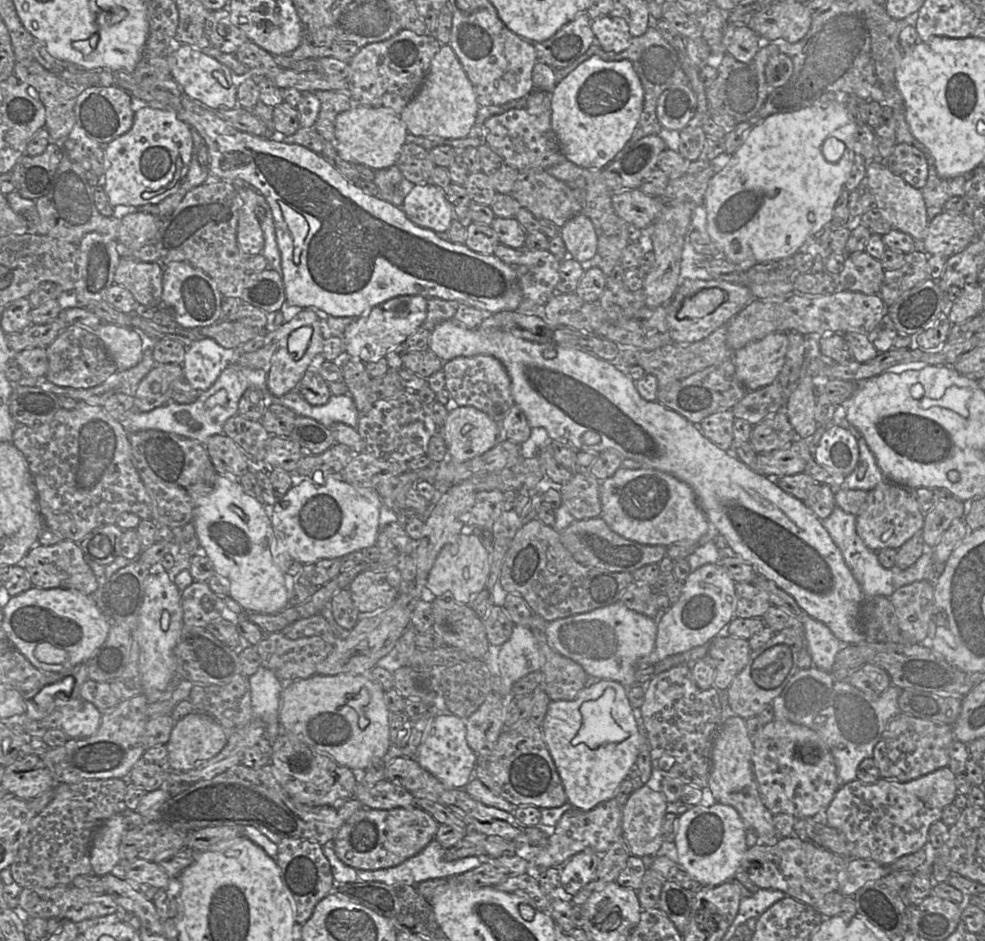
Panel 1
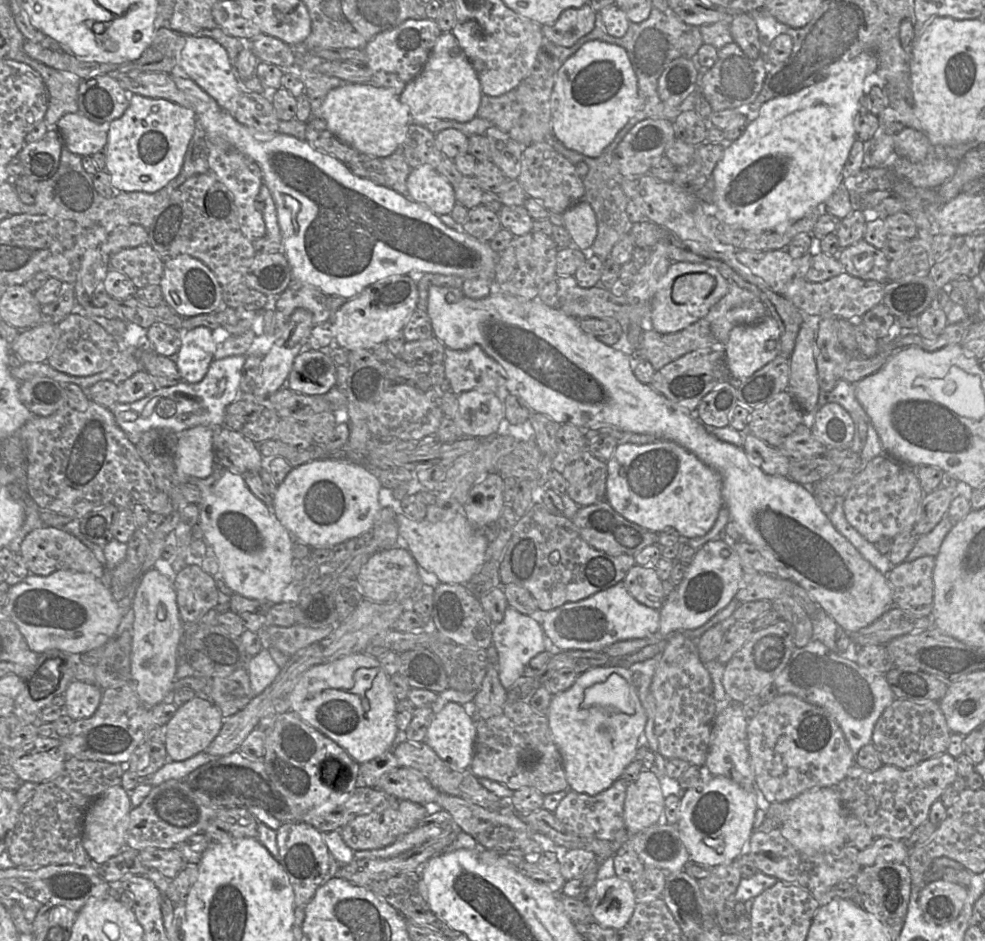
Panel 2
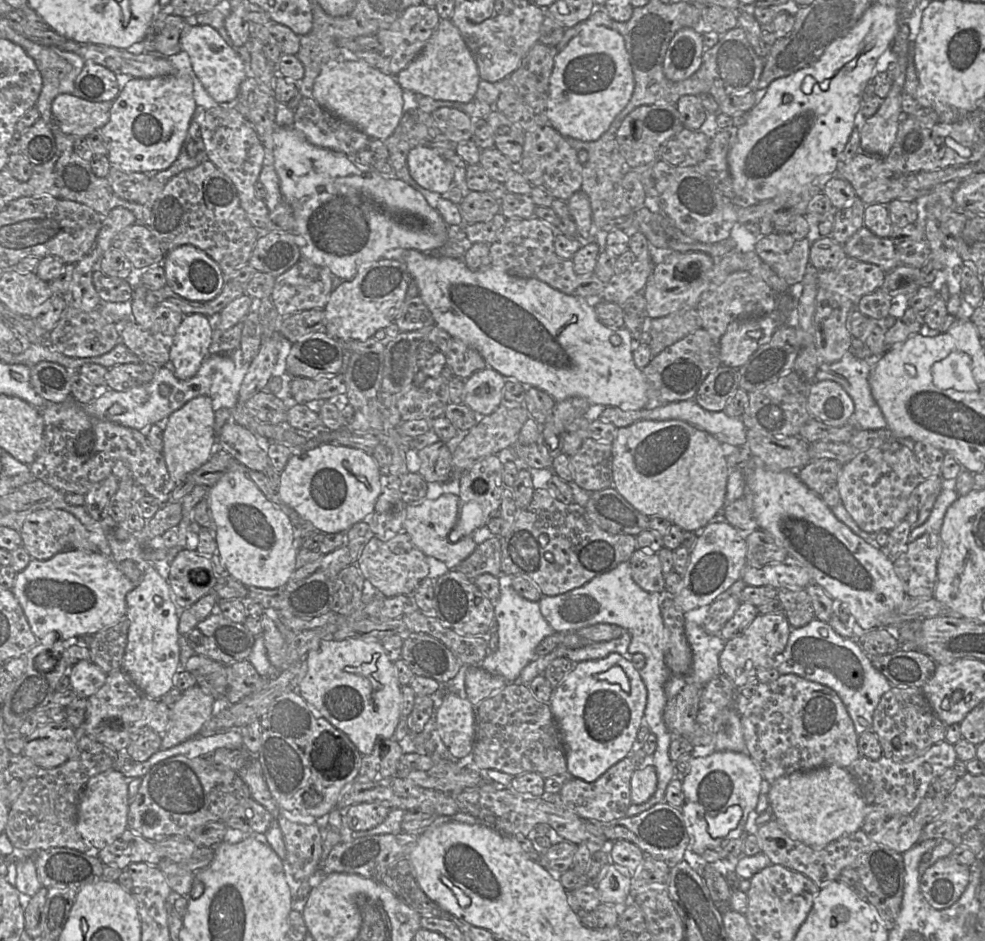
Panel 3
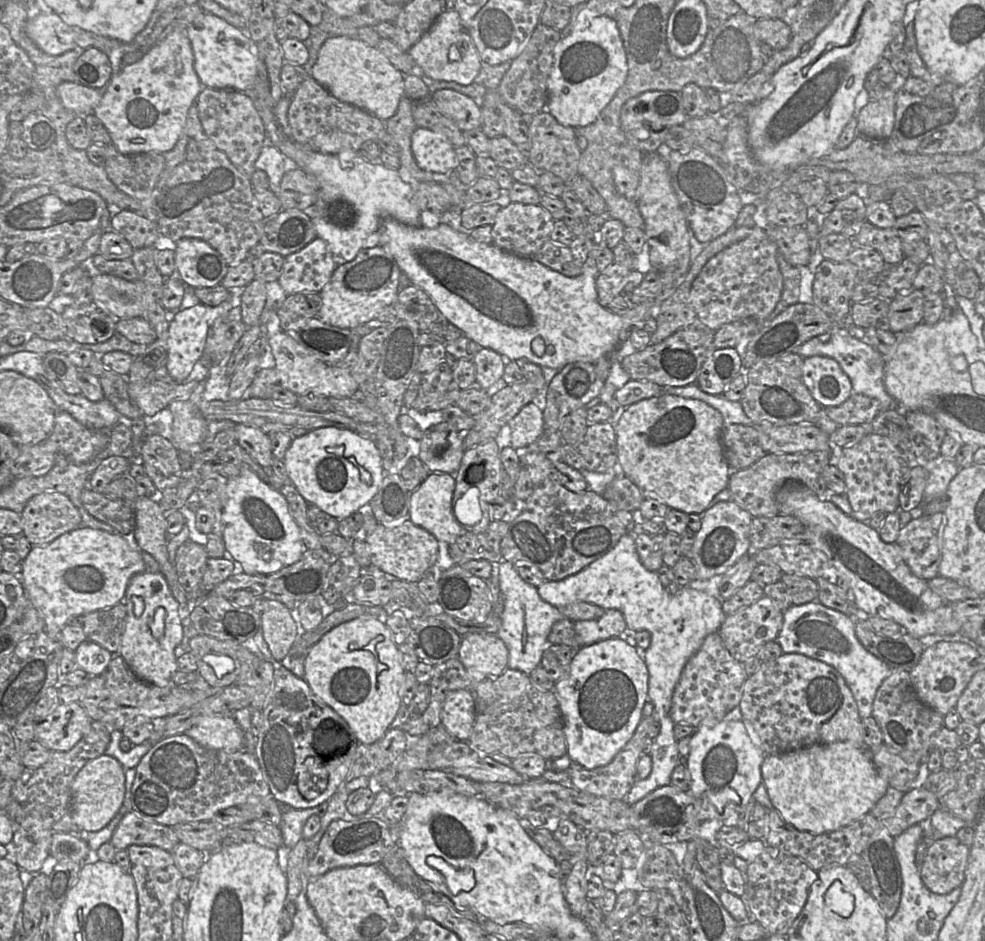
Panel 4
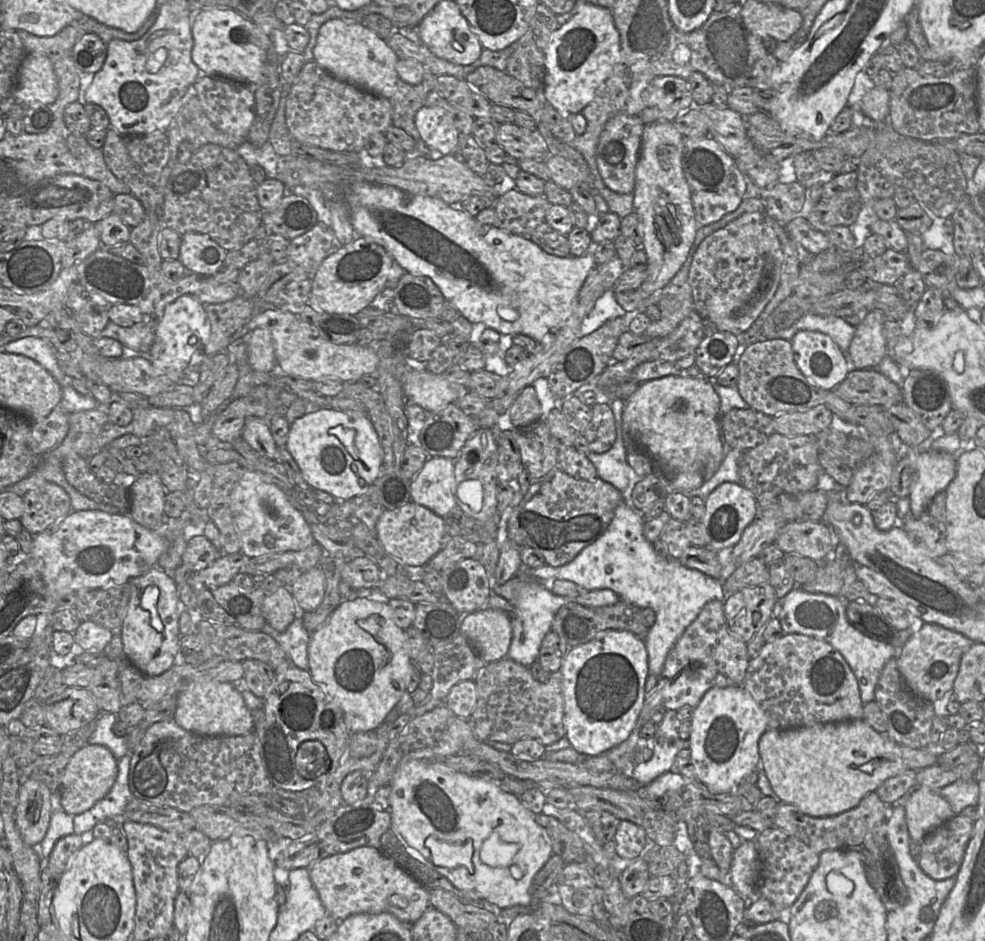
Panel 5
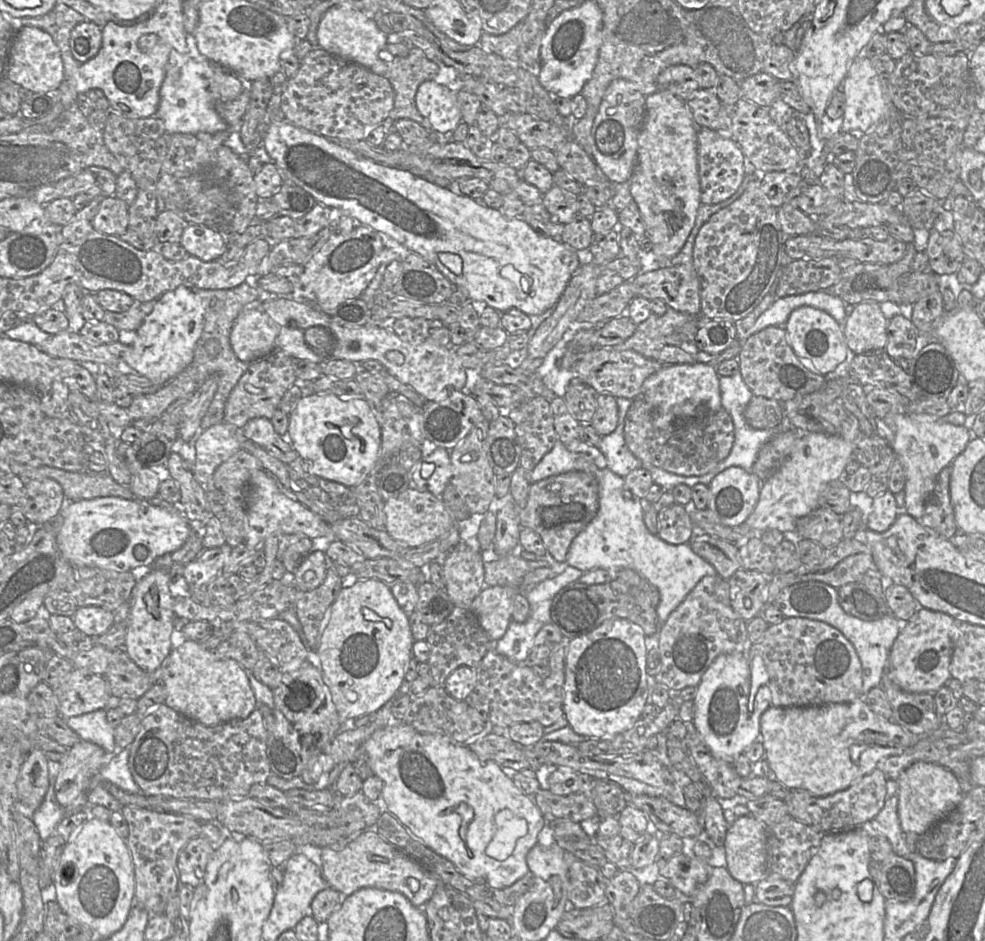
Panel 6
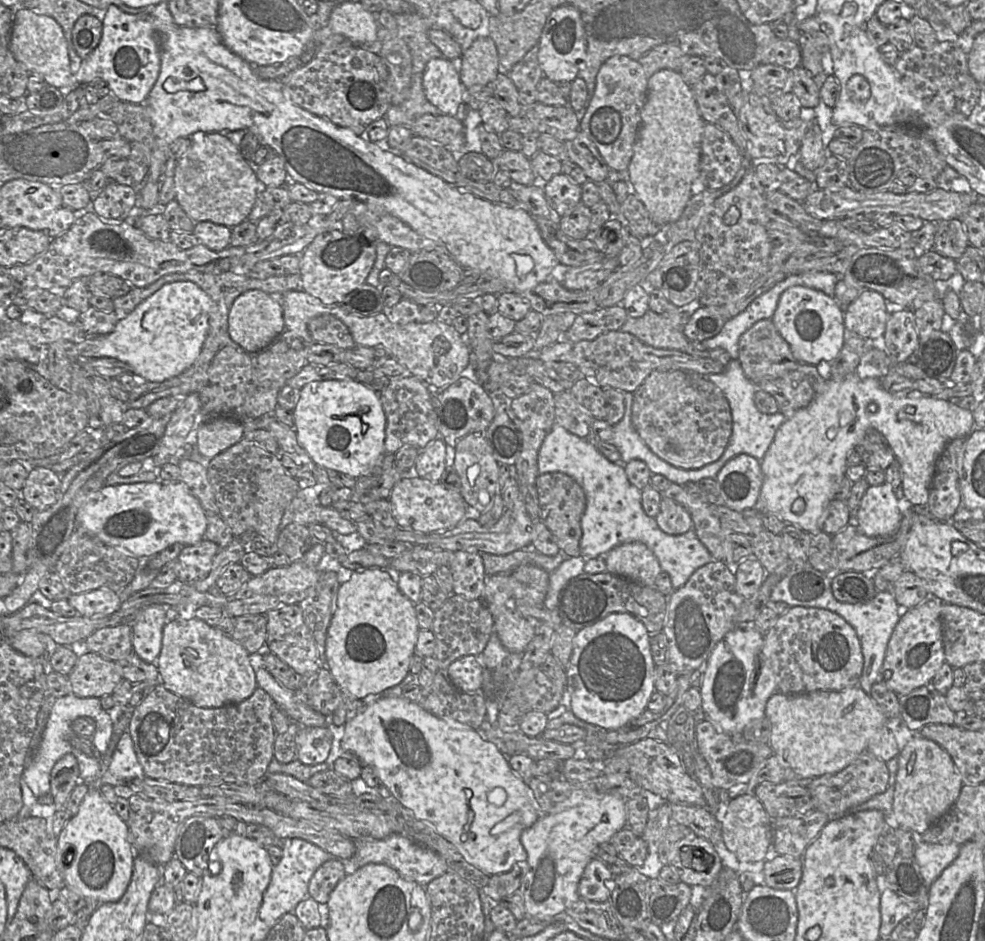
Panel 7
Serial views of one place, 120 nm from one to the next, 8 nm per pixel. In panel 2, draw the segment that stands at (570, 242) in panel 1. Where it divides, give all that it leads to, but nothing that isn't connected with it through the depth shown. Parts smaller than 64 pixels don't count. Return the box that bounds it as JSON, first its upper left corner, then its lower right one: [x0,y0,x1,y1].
[562,199,597,252]

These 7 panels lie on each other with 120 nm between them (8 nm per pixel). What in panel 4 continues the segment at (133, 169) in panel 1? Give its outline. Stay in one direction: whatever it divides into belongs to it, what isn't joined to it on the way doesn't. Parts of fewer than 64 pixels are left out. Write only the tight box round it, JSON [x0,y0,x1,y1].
[94,29,201,153]

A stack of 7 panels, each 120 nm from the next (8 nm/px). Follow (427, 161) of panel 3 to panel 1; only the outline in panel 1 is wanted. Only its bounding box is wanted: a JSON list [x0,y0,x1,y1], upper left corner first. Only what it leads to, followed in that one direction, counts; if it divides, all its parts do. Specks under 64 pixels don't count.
[401,182,453,235]

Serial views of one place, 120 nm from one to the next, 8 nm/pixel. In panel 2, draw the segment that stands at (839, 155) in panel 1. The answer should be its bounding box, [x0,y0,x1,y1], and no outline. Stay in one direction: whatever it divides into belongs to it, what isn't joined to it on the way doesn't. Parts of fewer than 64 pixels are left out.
[713,52,878,231]

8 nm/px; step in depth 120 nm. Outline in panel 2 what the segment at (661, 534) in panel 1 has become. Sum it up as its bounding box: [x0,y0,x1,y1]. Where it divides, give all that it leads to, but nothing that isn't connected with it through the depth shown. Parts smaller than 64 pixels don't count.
[606,439,723,539]

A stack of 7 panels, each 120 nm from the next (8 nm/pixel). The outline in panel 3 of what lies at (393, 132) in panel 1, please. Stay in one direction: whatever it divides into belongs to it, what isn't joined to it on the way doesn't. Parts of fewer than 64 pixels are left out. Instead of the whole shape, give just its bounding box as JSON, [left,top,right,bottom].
[312,59,404,141]

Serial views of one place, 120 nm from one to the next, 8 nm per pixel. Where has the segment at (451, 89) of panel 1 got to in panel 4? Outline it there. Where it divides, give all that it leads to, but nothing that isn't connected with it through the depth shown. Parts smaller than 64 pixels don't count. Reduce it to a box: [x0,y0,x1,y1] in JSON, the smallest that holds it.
[409,9,482,86]

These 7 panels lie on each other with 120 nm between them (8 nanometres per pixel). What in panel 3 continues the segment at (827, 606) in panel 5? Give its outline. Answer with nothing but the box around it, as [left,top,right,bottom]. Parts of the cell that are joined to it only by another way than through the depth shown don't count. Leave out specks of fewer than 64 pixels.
[773,618,892,736]

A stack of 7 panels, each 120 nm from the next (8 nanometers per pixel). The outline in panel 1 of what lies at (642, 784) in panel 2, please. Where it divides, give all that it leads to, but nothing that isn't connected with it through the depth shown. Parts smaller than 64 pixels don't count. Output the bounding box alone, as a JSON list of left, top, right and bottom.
[622,784,666,857]

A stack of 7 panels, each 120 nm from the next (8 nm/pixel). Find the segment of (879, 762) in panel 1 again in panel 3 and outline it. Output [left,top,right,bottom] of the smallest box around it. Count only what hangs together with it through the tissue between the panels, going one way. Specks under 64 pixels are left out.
[872,687,947,762]

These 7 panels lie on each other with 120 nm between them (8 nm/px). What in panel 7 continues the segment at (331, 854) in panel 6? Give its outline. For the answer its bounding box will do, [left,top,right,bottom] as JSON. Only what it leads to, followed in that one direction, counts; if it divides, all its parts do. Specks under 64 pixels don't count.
[345,834,448,888]

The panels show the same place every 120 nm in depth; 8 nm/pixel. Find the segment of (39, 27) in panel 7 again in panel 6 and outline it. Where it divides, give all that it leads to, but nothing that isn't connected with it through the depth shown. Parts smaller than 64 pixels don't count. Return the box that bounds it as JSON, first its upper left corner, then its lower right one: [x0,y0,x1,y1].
[5,26,64,93]

